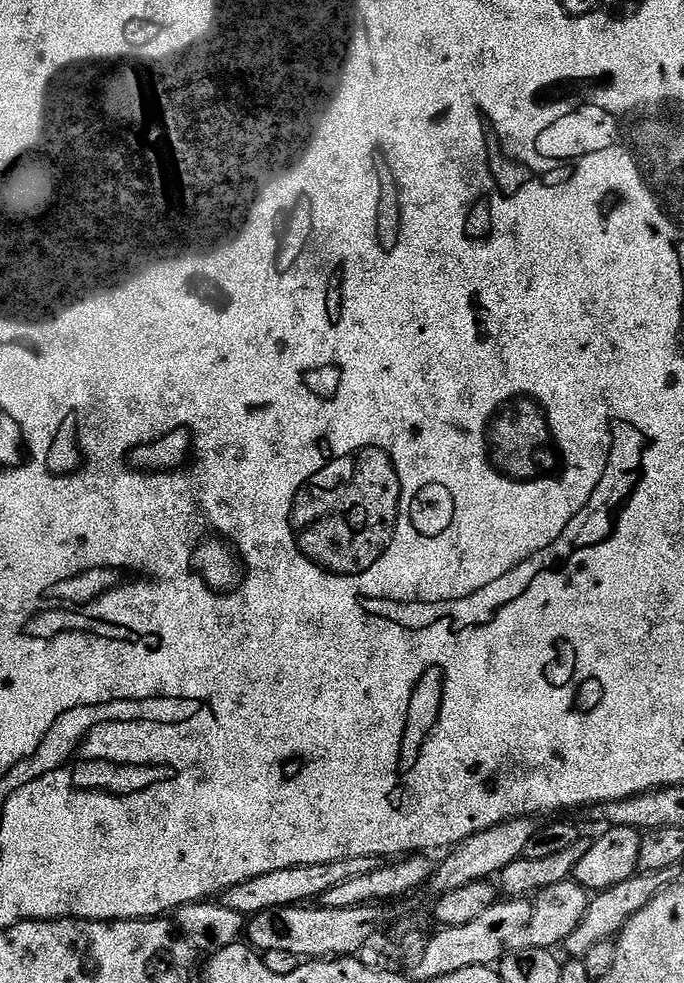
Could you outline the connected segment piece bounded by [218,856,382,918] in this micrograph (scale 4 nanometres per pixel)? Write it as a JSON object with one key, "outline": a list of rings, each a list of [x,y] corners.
{"outline":[[[351,856],[338,862],[318,862],[310,866],[290,866],[286,870],[274,870],[271,874],[260,874],[258,878],[250,878],[250,882],[242,882],[238,886],[227,888],[221,892],[219,903],[230,910],[237,911],[245,918],[254,918],[260,912],[275,908],[291,908],[304,906],[309,902],[319,901],[326,890],[334,890],[334,886],[342,886],[342,882],[350,882],[350,878],[362,878],[362,874],[374,874],[382,867],[381,861],[374,856]]]}

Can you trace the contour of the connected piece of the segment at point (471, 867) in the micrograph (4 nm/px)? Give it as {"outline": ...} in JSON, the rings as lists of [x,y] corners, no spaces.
{"outline":[[[532,818],[507,820],[498,826],[490,826],[490,830],[482,830],[466,838],[445,855],[448,857],[441,864],[435,865],[430,888],[436,891],[437,897],[441,897],[452,890],[462,890],[464,886],[470,886],[479,880],[491,881],[499,877],[500,872],[506,870],[506,866],[510,866],[510,862],[524,855],[526,842],[534,838],[537,827],[537,821]]]}

